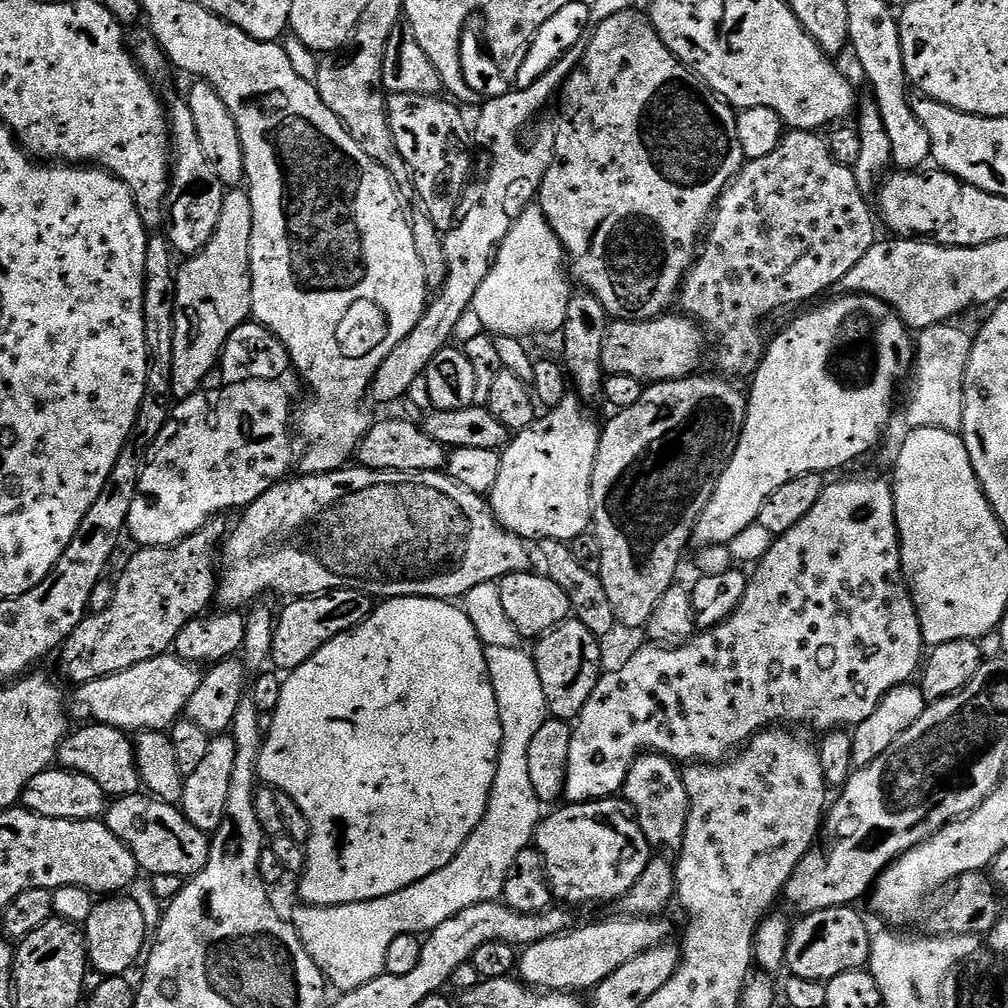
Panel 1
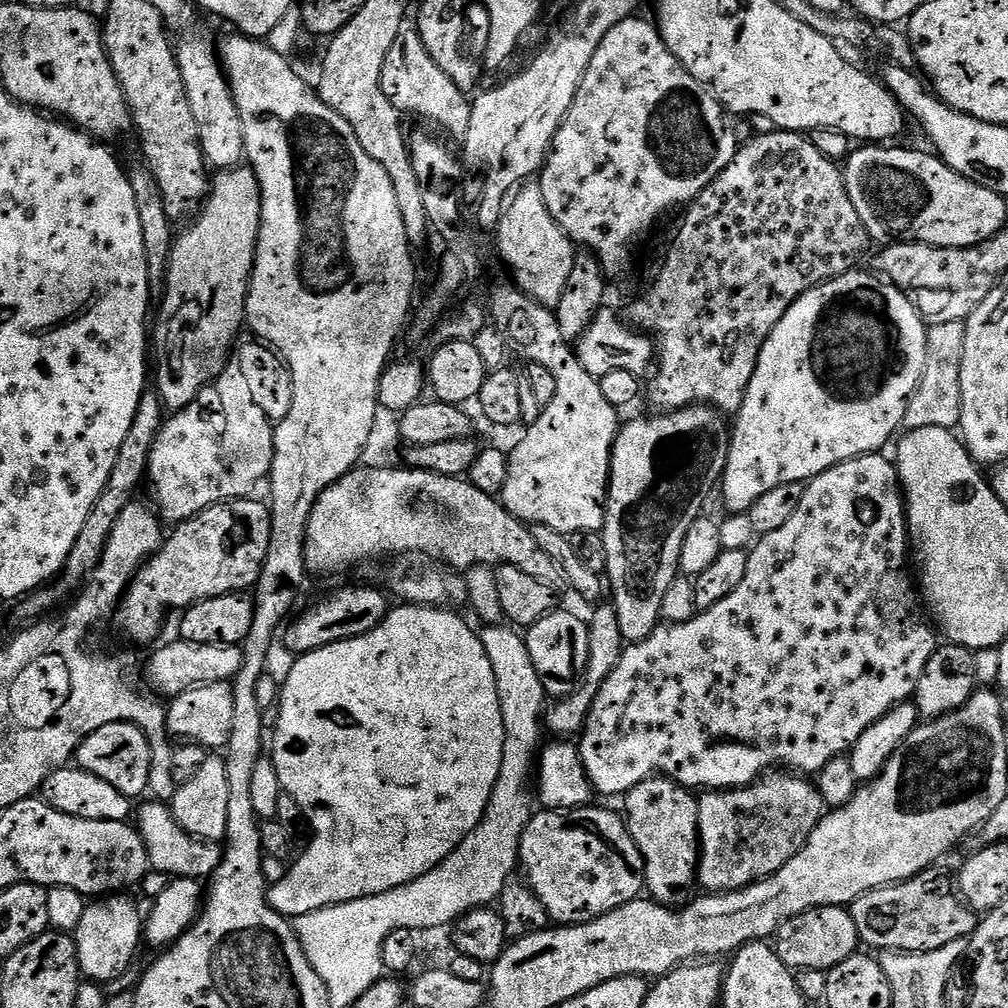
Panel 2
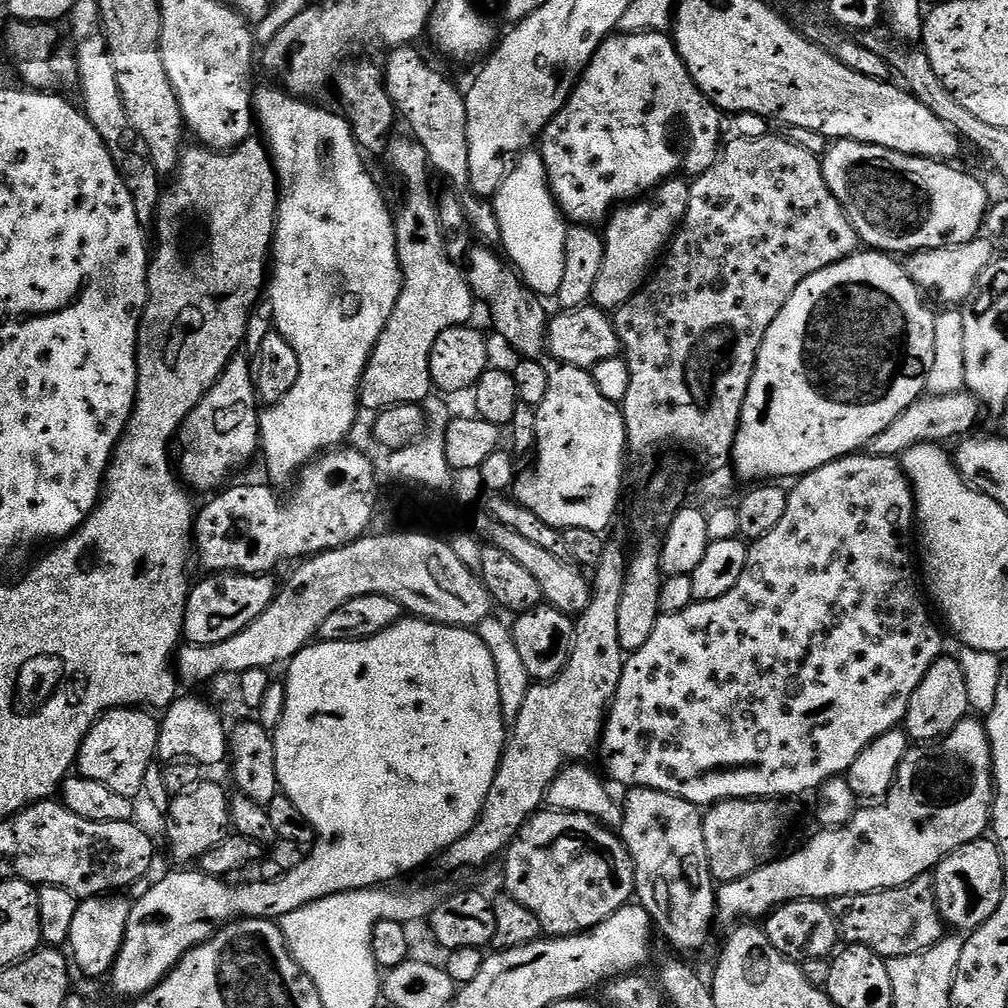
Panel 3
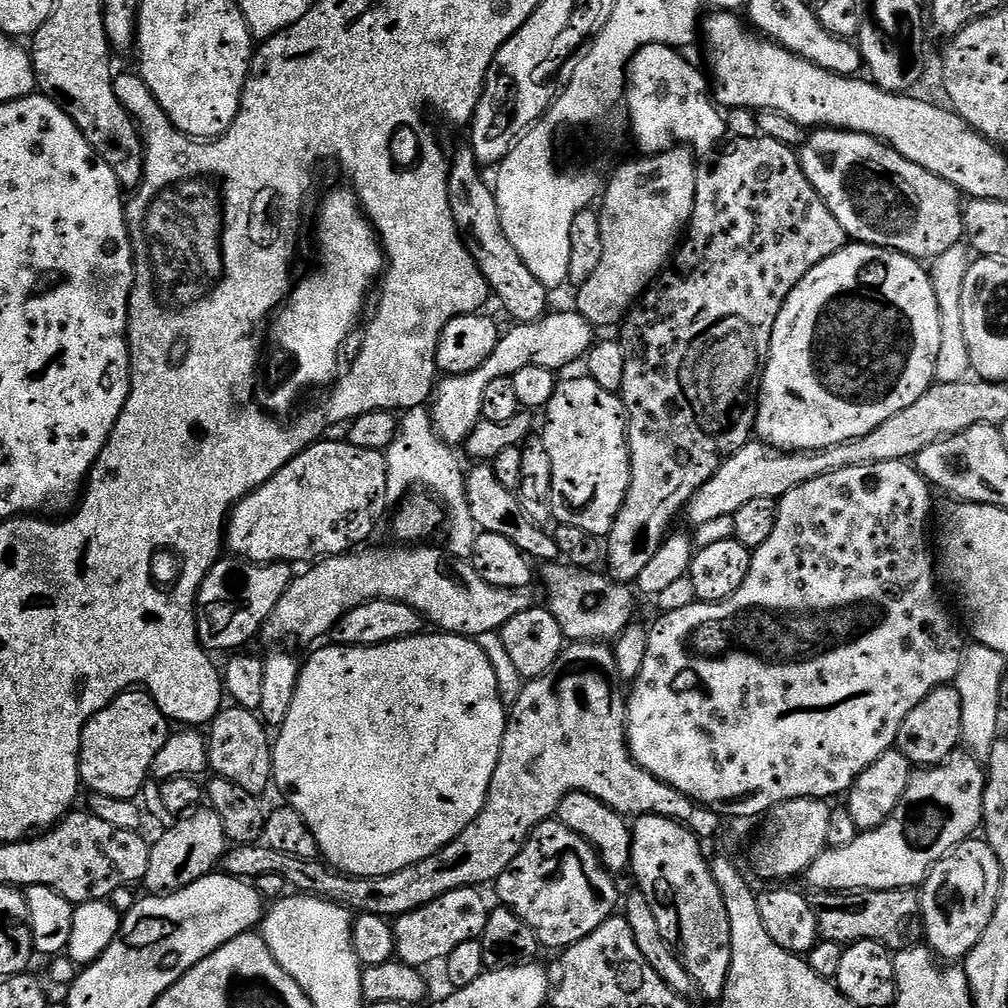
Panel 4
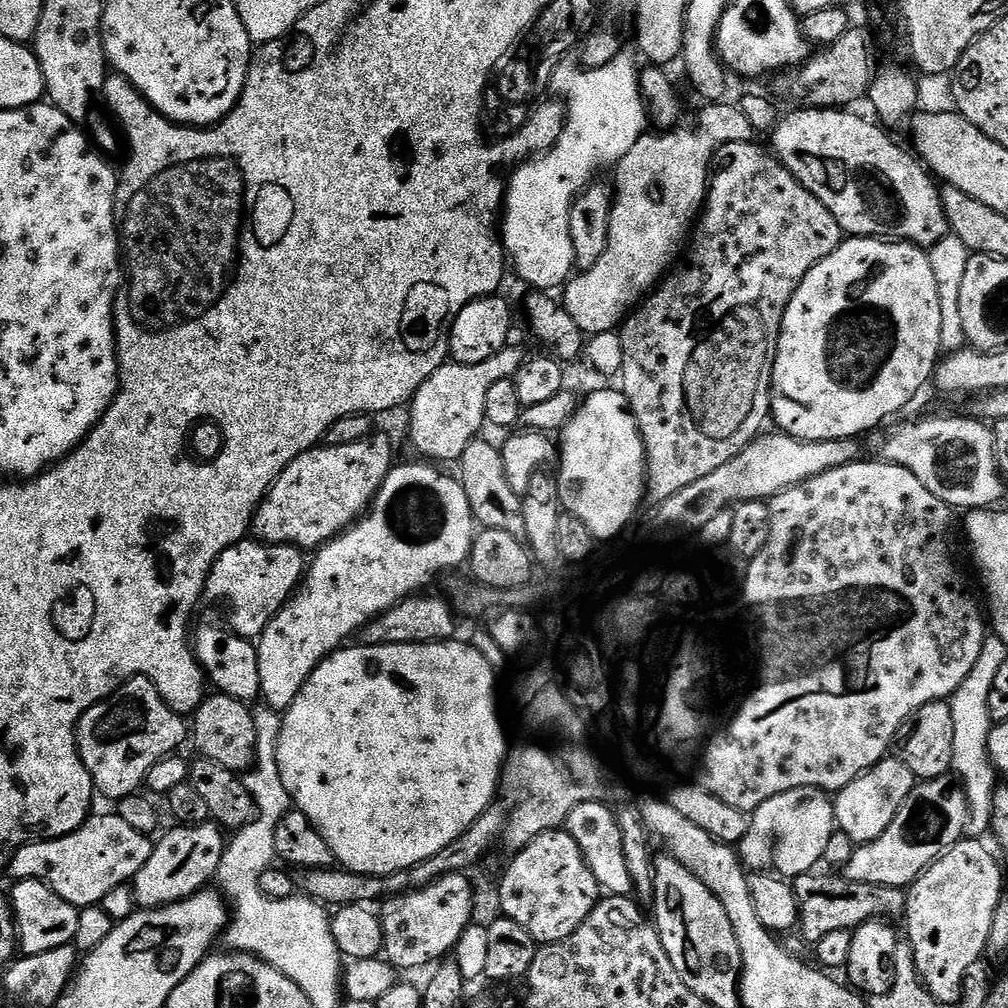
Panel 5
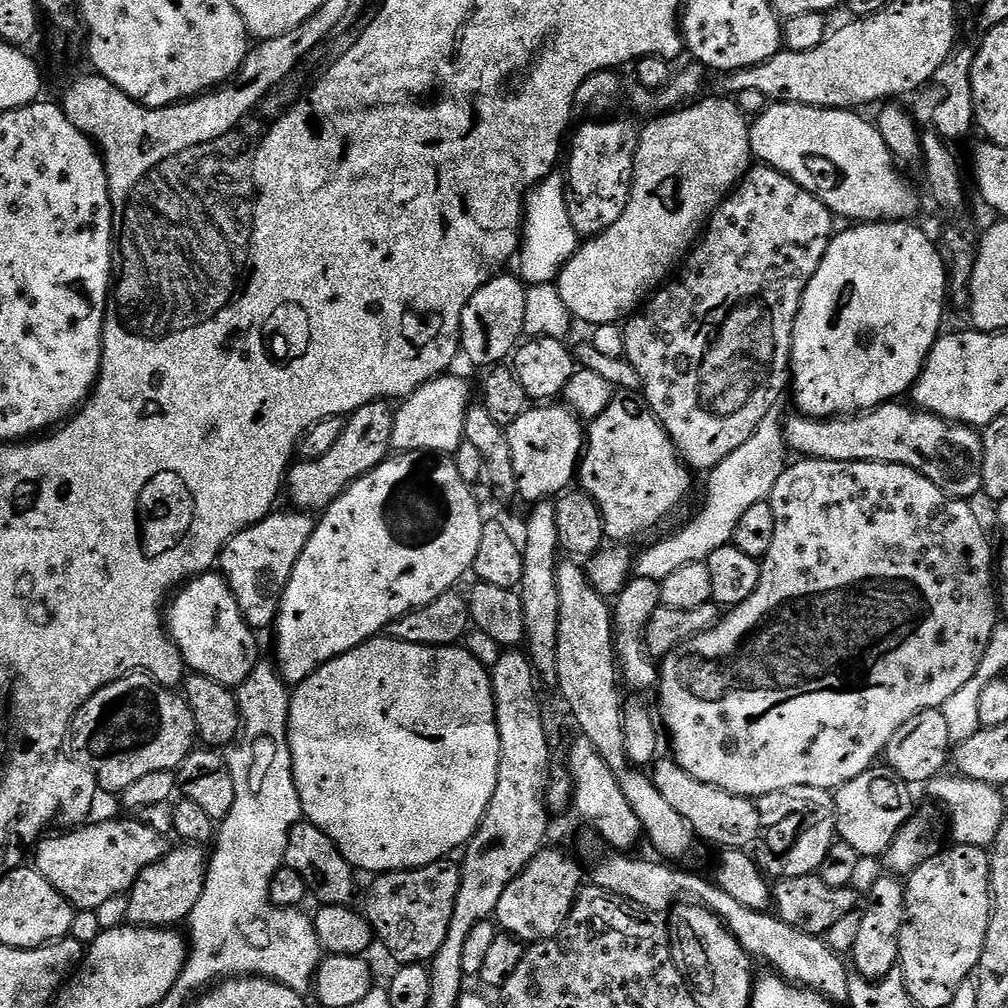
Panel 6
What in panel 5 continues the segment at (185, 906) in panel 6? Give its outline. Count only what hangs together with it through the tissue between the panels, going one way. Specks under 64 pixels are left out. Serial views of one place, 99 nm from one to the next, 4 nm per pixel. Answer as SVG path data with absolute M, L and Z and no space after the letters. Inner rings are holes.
M215 823L206 824L189 824L187 826L172 826L172 829L165 834L159 841L155 841L150 862L138 870L134 887L136 887L136 900L141 909L146 908L163 908L165 904L176 904L179 900L185 900L195 894L195 892L205 891L208 884L217 879L220 871L220 863L224 857L226 847L226 836Z

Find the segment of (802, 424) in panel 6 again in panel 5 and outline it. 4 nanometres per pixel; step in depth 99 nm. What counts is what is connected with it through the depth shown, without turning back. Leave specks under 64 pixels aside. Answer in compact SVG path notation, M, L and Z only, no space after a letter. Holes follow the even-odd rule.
M965 414L965 416L936 416L933 420L904 420L901 424L895 424L891 425L893 428L884 436L883 459L889 464L897 464L910 470L910 474L914 474L914 478L918 478L918 482L922 482L922 486L926 486L926 490L934 494L934 498L942 498L942 502L946 502L954 510L991 509L996 506L992 504L998 503L1003 498L1006 477L998 468L998 458L994 450L996 439L992 428L985 421Z

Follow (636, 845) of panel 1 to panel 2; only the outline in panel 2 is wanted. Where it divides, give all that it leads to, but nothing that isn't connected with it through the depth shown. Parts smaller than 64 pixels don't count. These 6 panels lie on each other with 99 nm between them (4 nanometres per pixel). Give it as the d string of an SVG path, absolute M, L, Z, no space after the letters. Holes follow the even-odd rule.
M596 807L537 811L520 835L518 864L522 872L524 868L523 879L534 890L542 906L546 906L546 914L553 925L585 924L597 920L626 906L645 891L644 859L638 846L634 846L634 838L630 838L623 815L619 811Z

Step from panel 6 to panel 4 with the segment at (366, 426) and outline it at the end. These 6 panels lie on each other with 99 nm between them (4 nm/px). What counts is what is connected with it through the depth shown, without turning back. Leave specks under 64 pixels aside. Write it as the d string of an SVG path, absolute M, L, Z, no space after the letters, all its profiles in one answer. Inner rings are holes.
M321 438L300 452L289 464L282 466L274 478L258 486L246 498L242 498L226 521L226 548L233 557L251 560L253 564L277 562L315 562L330 556L342 556L346 552L367 545L376 523L389 511L388 508L388 458L378 450L362 450L340 440Z

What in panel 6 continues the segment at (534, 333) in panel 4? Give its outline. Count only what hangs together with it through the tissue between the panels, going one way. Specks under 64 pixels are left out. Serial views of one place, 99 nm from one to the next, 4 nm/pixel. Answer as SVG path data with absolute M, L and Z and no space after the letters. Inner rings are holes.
M452 375L437 376L430 383L423 384L395 409L392 448L397 453L456 454L460 444L465 443L464 423L468 405L473 403L474 396L471 386L462 377Z

